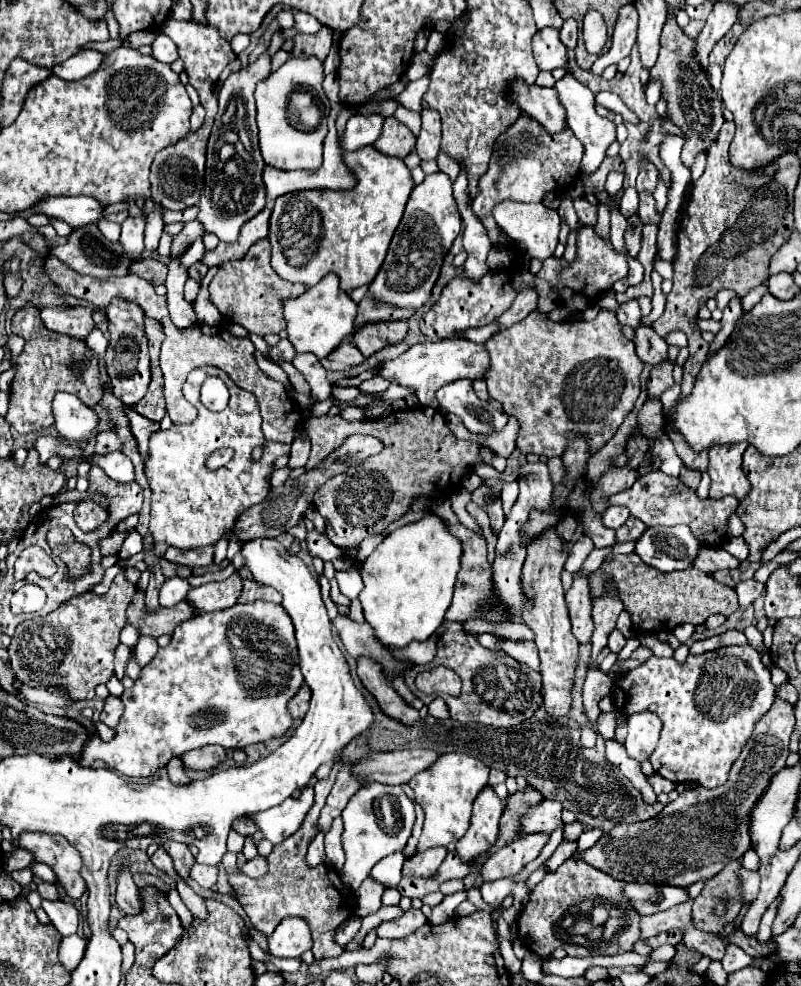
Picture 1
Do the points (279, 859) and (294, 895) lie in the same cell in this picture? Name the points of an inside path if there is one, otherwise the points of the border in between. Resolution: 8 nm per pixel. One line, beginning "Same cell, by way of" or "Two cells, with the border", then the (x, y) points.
Same cell, by way of (281, 876)

